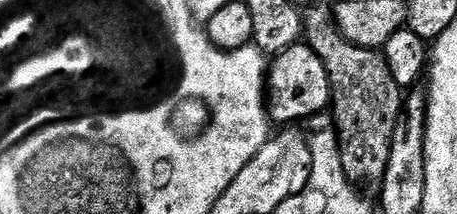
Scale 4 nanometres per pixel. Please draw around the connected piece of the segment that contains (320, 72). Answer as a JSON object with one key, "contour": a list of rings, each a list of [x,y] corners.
{"contour":[[[293,45],[285,48],[271,60],[266,71],[266,107],[271,118],[288,123],[300,117],[327,112],[330,107],[332,86],[328,81],[319,57],[307,45]]]}

